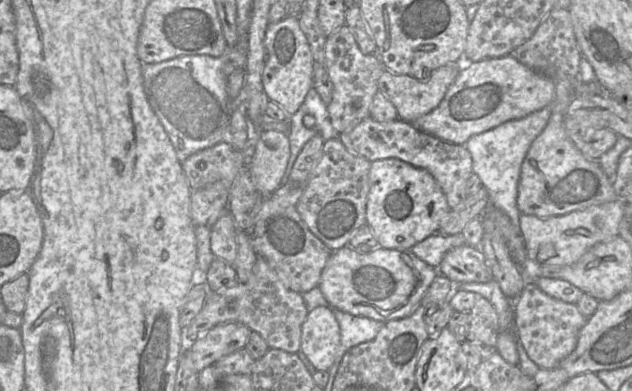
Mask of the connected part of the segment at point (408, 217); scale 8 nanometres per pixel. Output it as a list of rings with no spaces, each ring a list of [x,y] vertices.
[[[388,158],[371,162],[369,186],[366,225],[373,231],[380,248],[410,251],[417,243],[438,233],[441,220],[451,210],[442,189],[428,171],[400,159]]]

